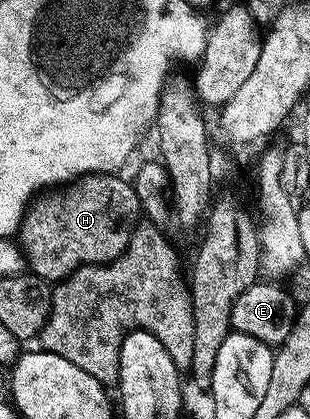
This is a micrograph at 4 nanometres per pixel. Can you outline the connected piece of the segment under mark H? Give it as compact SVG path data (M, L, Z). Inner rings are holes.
M109 172L80 176L57 190L39 195L31 203L16 236L33 275L47 282L57 282L85 264L111 264L118 259L143 219L133 183L120 177Z

